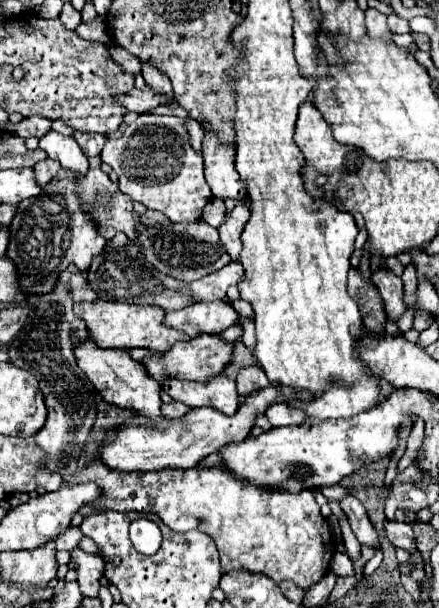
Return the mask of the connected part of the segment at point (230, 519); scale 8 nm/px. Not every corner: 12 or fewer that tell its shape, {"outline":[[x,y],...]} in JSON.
{"outline":[[213,468],[117,472],[99,510],[157,514],[217,544],[223,572],[307,590],[333,558],[313,492]]}

